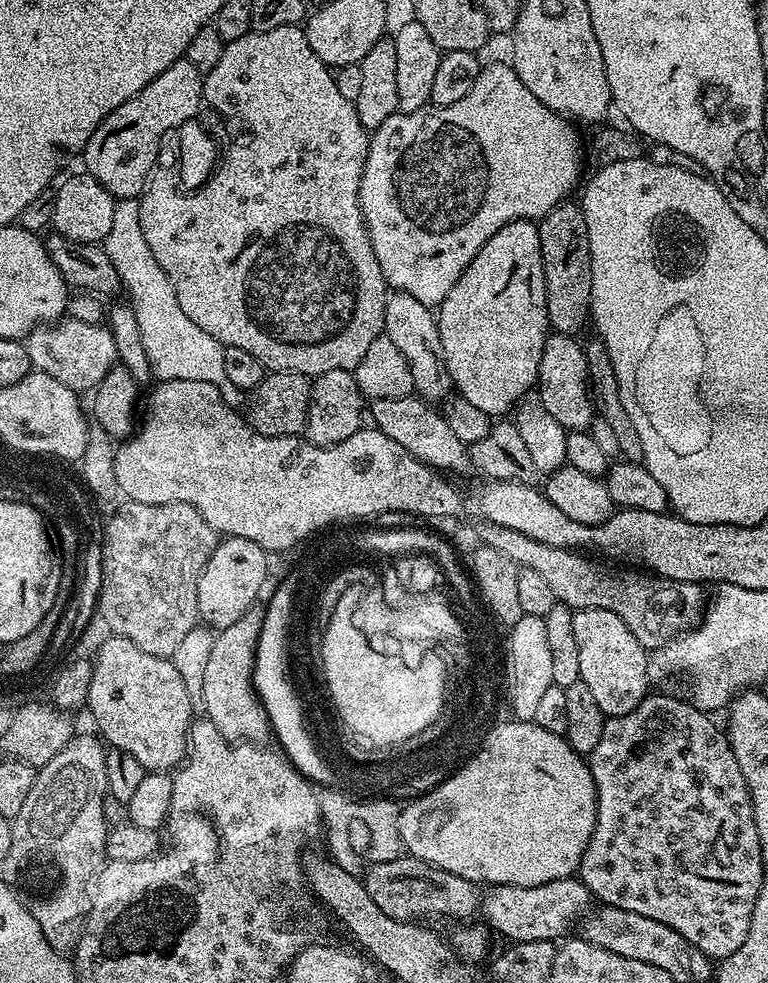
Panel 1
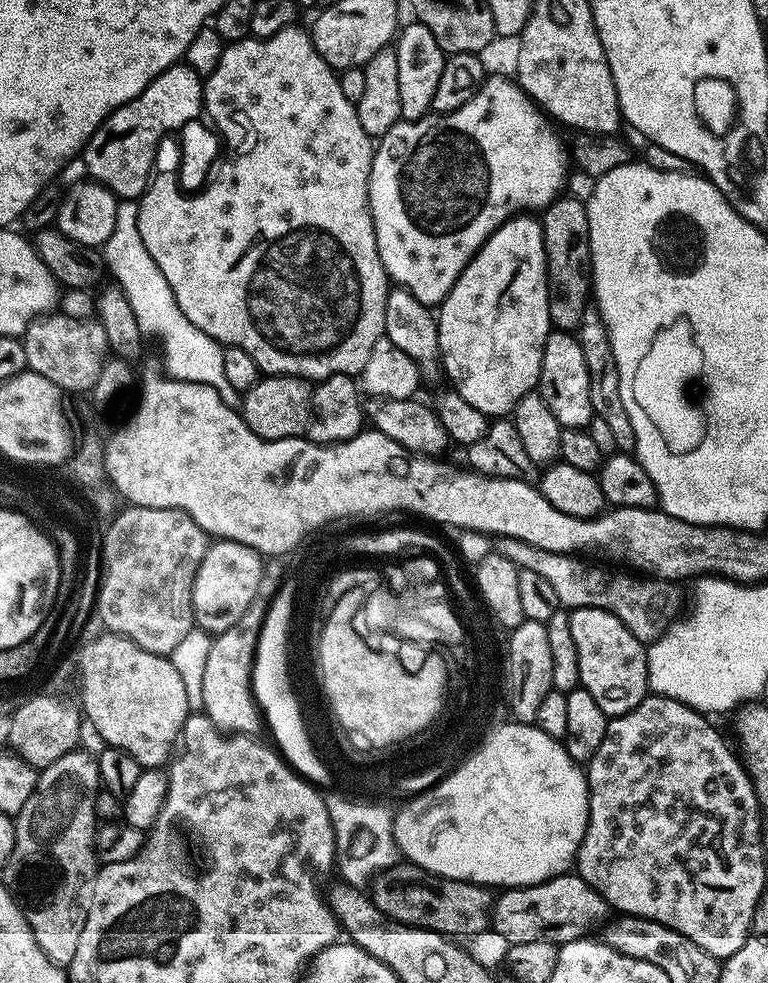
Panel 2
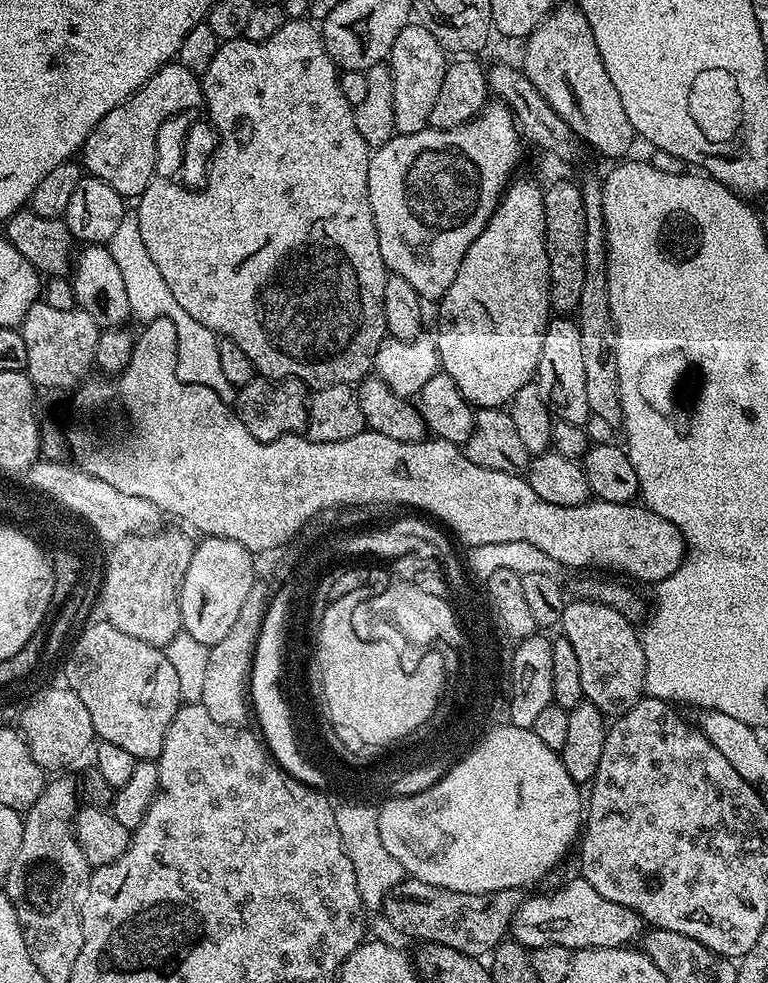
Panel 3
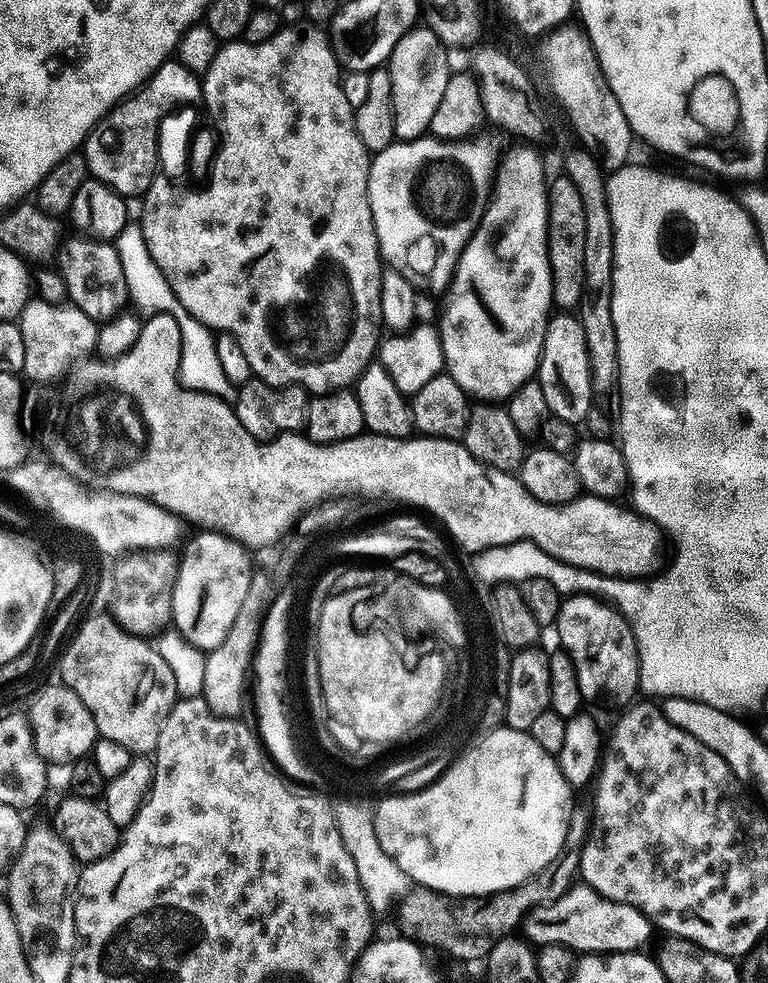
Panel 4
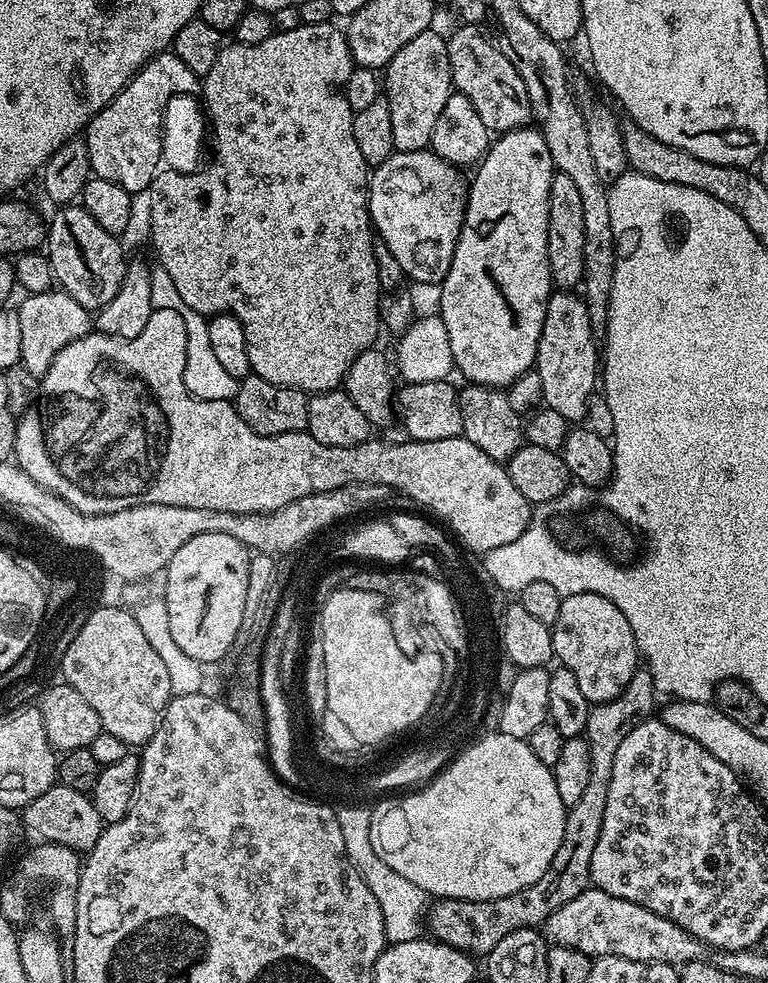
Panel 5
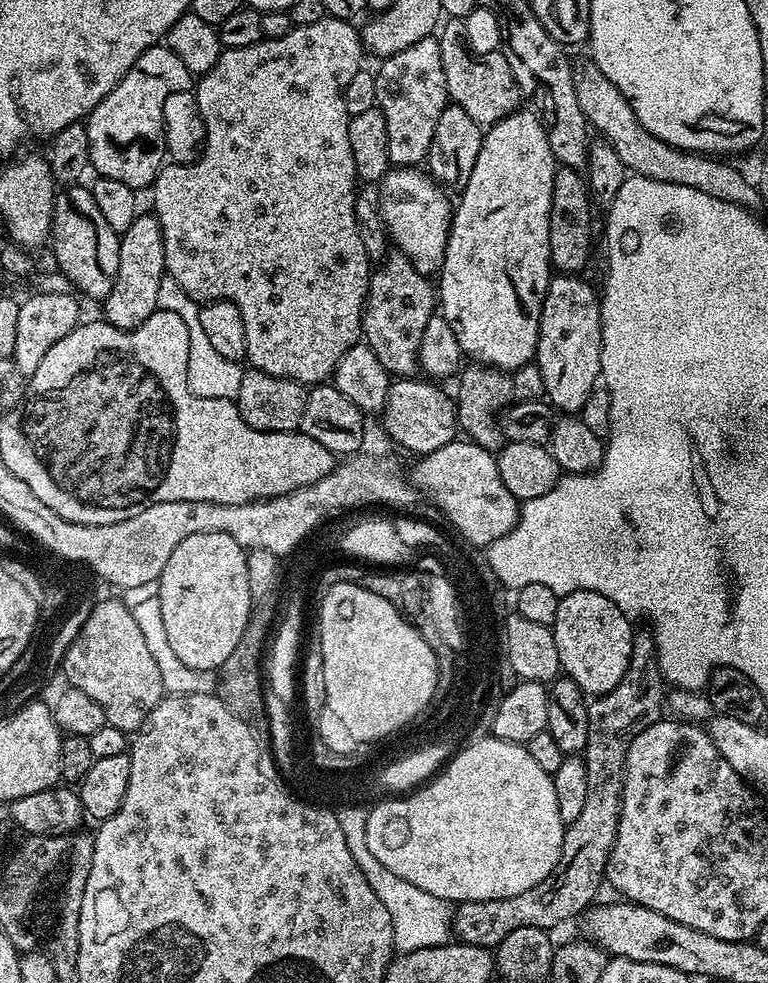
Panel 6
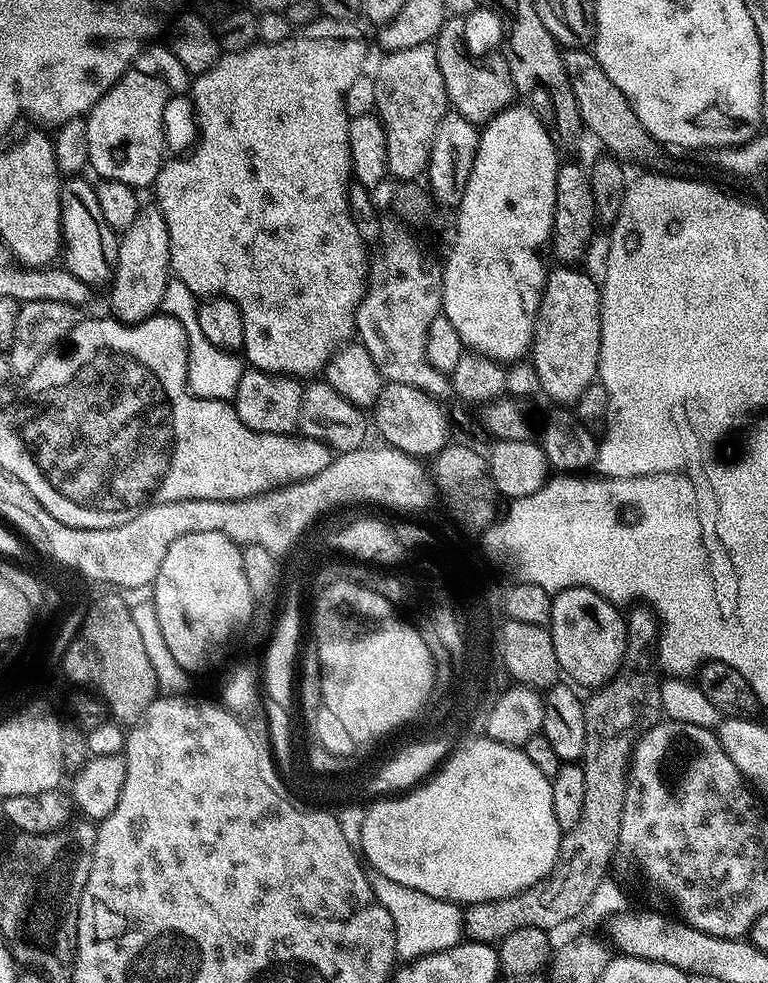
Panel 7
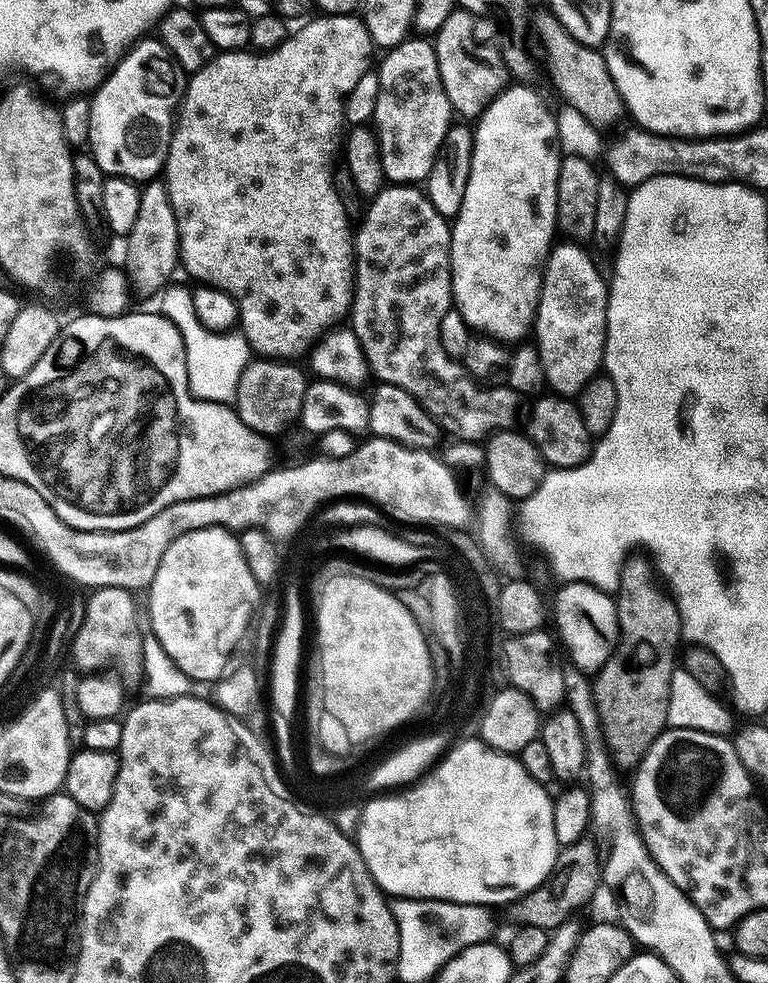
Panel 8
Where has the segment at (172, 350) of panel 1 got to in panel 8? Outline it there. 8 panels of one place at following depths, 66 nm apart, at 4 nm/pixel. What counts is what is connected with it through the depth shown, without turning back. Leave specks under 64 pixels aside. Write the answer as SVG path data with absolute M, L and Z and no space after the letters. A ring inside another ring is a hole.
M173 283L159 293L158 311L166 317L182 334L182 342L186 350L186 366L184 367L188 381L188 391L197 400L209 400L215 404L231 405L236 398L238 378L242 378L242 370L246 370L250 359L248 340L239 331L211 332L202 322L198 322L198 314L194 314L194 298L189 289Z

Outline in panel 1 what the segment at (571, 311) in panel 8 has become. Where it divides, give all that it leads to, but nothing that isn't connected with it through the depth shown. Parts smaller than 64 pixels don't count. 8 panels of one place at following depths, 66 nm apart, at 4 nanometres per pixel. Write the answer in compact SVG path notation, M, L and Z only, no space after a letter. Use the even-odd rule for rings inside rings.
M550 334L544 339L542 346L538 395L546 410L550 410L554 418L558 418L565 430L587 429L594 419L584 344L578 341L576 336Z

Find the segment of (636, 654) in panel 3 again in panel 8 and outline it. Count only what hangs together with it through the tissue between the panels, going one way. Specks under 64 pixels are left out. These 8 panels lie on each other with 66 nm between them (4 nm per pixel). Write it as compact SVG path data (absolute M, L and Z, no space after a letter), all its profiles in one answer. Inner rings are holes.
M573 580L571 582L564 582L559 585L560 589L556 592L556 601L551 601L550 604L550 616L556 619L556 632L555 635L558 637L560 635L560 640L564 643L564 648L568 651L567 659L574 665L577 670L585 672L587 674L595 674L599 672L600 667L608 661L609 658L612 656L613 650L616 649L616 643L620 641L620 627L618 626L618 614L616 613L616 602L615 599L609 593L604 592L601 588L595 588L593 584L583 584L582 582L578 582L577 580Z

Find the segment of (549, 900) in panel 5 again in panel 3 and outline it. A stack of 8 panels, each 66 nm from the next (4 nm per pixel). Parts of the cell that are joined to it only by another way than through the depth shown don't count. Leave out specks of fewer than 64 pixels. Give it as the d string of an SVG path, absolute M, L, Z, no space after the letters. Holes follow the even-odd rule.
M405 878L385 900L382 912L383 915L388 915L389 922L398 931L413 936L416 942L450 946L450 950L458 950L467 956L484 958L509 935L514 914L523 906L525 899L524 888L503 888L493 892L459 892L442 886L434 886L430 882Z

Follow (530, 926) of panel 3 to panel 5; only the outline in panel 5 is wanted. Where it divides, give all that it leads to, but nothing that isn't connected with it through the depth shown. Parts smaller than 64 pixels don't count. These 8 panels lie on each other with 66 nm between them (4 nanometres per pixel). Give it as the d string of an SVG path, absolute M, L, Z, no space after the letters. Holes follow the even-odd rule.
M590 886L578 898L566 902L562 910L554 910L542 926L544 939L578 950L590 958L617 956L638 962L683 966L692 960L703 960L706 945L682 926L622 898L614 898L601 888Z

